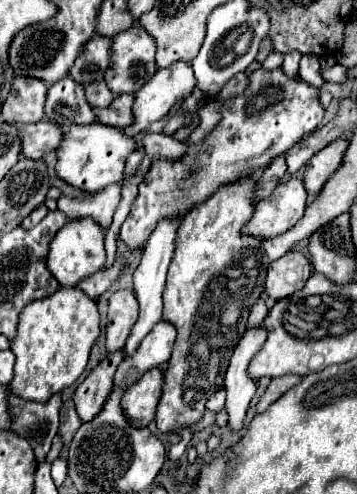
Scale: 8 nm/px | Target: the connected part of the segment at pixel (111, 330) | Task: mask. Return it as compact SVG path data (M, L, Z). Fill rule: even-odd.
M116 290L110 296L108 324L106 324L106 350L114 352L124 348L124 342L138 320L138 300L132 290Z

